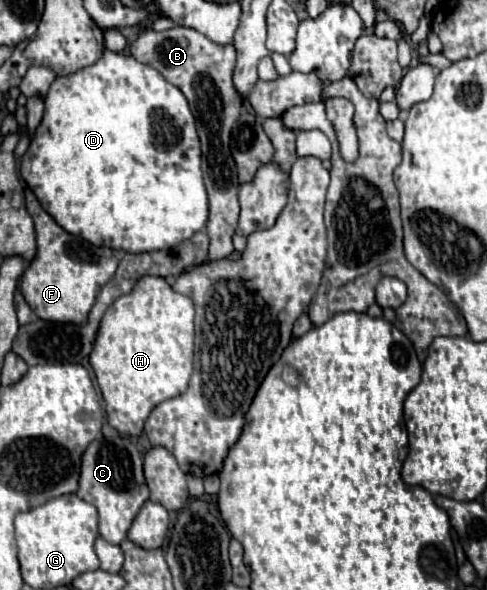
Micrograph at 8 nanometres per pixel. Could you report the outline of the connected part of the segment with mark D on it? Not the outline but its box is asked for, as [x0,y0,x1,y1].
[19,50,209,252]

